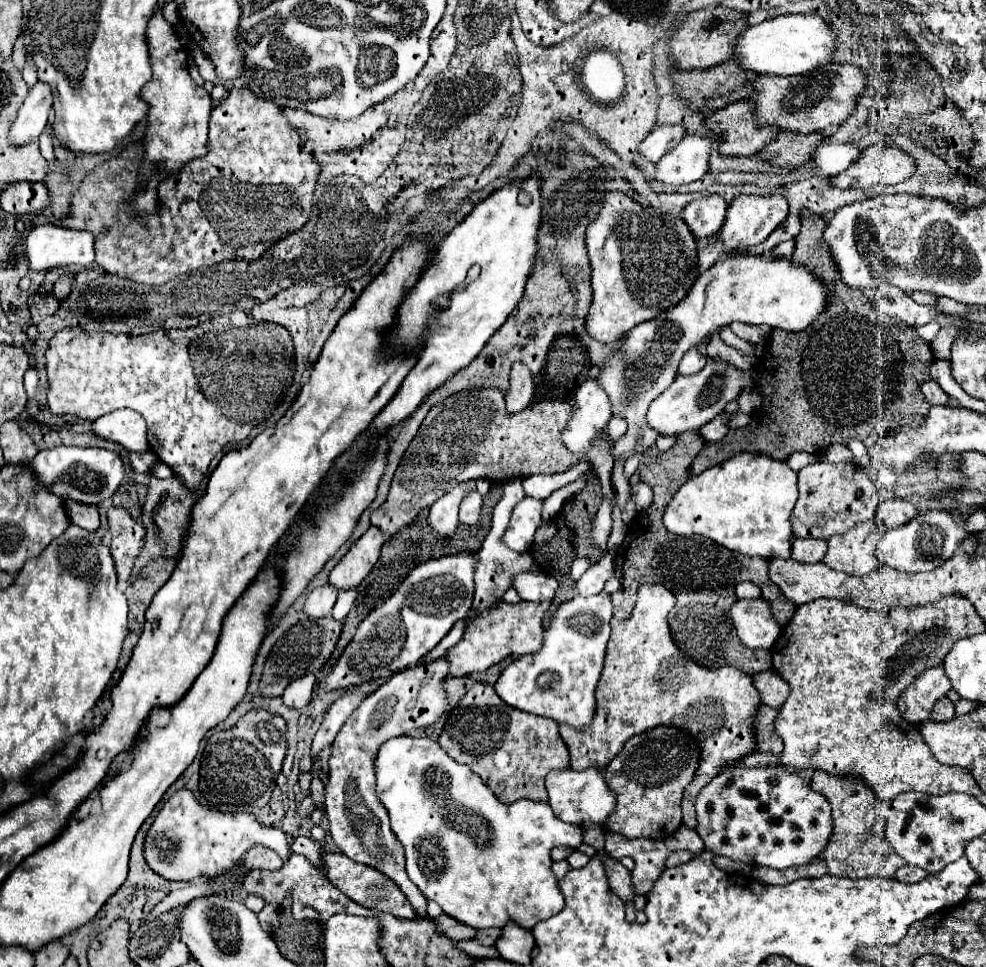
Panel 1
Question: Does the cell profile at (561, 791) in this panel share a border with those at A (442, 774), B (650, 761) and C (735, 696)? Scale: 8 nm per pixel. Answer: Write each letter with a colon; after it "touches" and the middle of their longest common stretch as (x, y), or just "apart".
A: touches (560, 818)
B: touches (611, 792)
C: touches (585, 769)

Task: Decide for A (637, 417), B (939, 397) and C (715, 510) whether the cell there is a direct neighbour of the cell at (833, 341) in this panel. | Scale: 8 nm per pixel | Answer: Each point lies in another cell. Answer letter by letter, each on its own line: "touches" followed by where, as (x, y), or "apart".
A: touches (824, 306)
B: touches (919, 389)
C: touches (731, 457)

